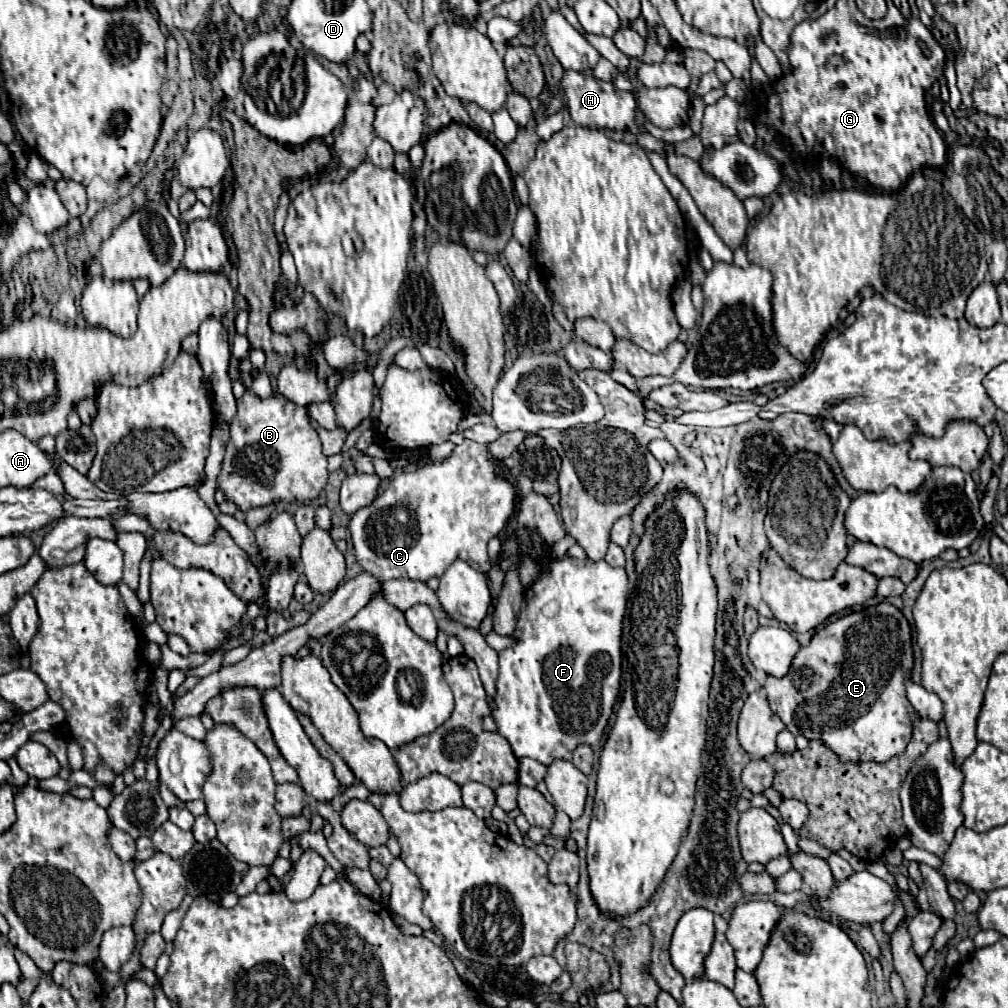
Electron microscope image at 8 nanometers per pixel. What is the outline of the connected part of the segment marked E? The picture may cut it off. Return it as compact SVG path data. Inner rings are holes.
M890 603L862 609L840 617L818 629L812 641L802 647L790 671L784 677L768 677L764 691L772 711L782 719L786 729L806 739L820 739L844 761L888 761L902 753L912 733L914 709L904 695L904 681L912 669L912 635L904 615Z

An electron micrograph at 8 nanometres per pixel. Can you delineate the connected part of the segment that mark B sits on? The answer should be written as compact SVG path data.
M246 391L238 399L238 413L228 423L230 441L226 445L222 471L216 479L216 489L220 489L226 501L232 501L240 511L250 511L256 507L266 507L272 503L308 503L314 501L328 483L328 457L322 453L320 437L310 423L308 411L302 405L292 403L284 395L276 393L268 399L258 397L254 391Z

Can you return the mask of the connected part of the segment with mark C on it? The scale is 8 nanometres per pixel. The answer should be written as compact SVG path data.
M464 439L464 443L456 445L454 453L442 463L424 465L422 469L396 475L372 505L350 515L348 529L352 533L356 559L364 571L384 581L400 577L428 581L430 577L440 577L456 559L462 559L474 569L488 573L490 567L486 545L490 537L498 535L504 529L506 521L514 513L514 499L514 485L494 473L494 467L488 461L488 449L480 443Z

